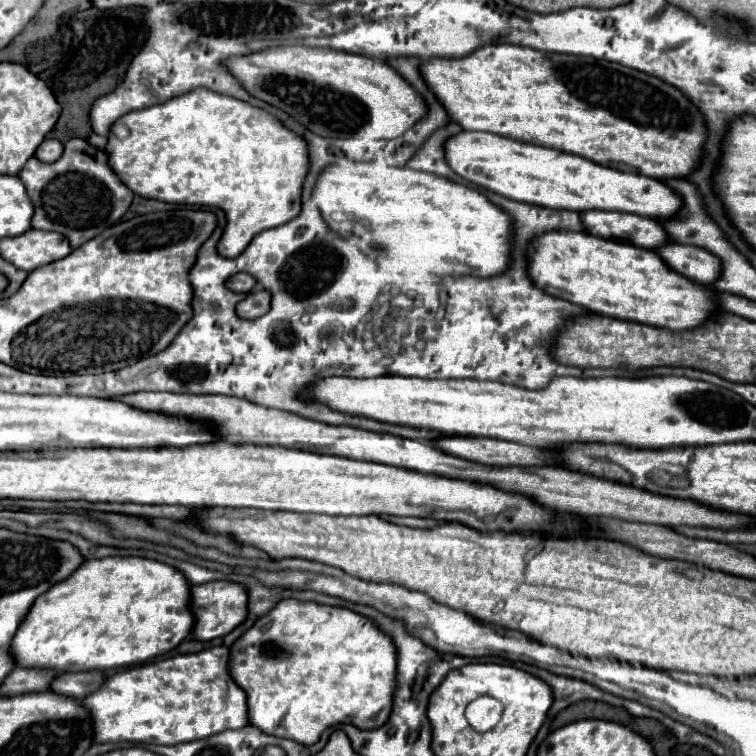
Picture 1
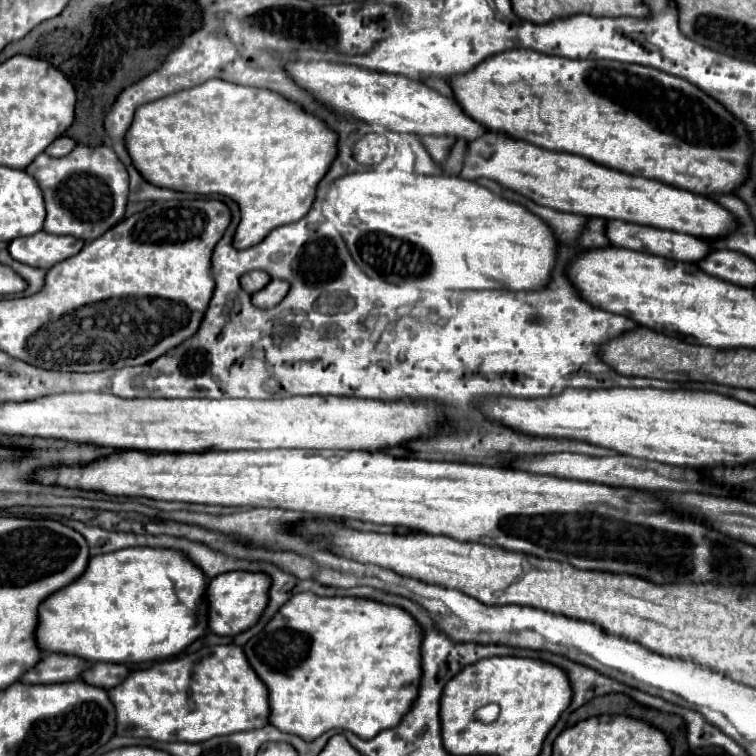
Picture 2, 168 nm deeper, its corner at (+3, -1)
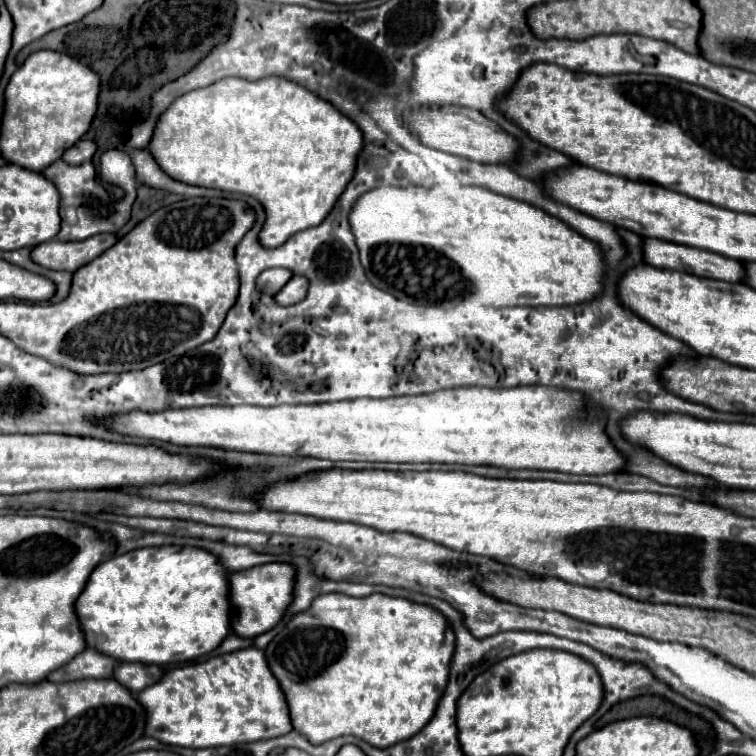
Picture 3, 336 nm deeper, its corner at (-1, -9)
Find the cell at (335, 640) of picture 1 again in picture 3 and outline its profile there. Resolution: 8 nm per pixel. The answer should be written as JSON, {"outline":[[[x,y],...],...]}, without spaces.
{"outline":[[[328,593],[318,595],[310,609],[296,613],[286,629],[264,649],[266,663],[278,679],[292,717],[292,727],[312,745],[352,735],[372,747],[384,749],[420,731],[434,715],[448,681],[448,663],[454,651],[454,633],[446,619],[402,597],[368,595],[362,599]]]}

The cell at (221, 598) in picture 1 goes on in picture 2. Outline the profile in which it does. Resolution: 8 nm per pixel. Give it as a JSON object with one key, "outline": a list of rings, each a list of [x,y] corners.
{"outline":[[[230,571],[218,575],[208,585],[208,603],[210,603],[210,631],[218,635],[238,635],[258,623],[266,605],[268,605],[268,589],[270,577],[266,573],[250,573],[250,571]]]}

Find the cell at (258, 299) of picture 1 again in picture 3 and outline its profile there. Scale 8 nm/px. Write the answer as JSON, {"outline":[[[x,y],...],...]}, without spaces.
{"outline":[[[292,277],[286,287],[274,295],[276,303],[282,305],[282,307],[288,307],[288,305],[294,305],[294,303],[300,303],[308,293],[308,281],[304,277]]]}

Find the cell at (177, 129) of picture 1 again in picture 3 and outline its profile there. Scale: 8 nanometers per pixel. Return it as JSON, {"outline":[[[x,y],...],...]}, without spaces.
{"outline":[[[236,77],[178,97],[160,115],[148,143],[148,151],[158,167],[174,181],[258,199],[266,211],[266,221],[258,235],[262,247],[278,247],[290,235],[320,225],[344,191],[348,179],[352,179],[360,149],[362,135],[356,123],[336,111],[328,101],[304,91],[304,87],[296,87],[286,79],[246,81]]]}

